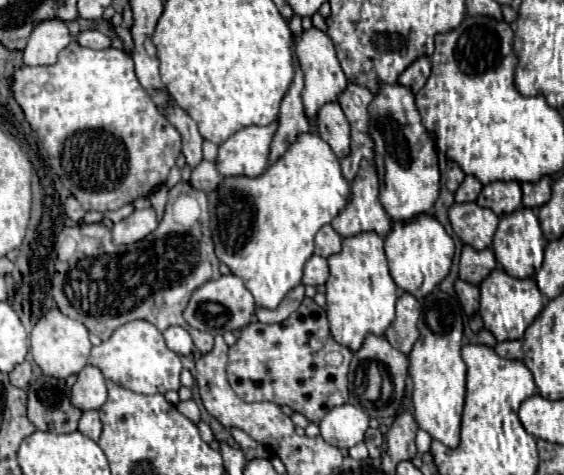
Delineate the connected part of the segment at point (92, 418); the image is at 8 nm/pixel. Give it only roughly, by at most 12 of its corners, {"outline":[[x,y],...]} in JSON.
{"outline":[[98,411],[82,413],[78,431],[98,441],[102,423]]}

